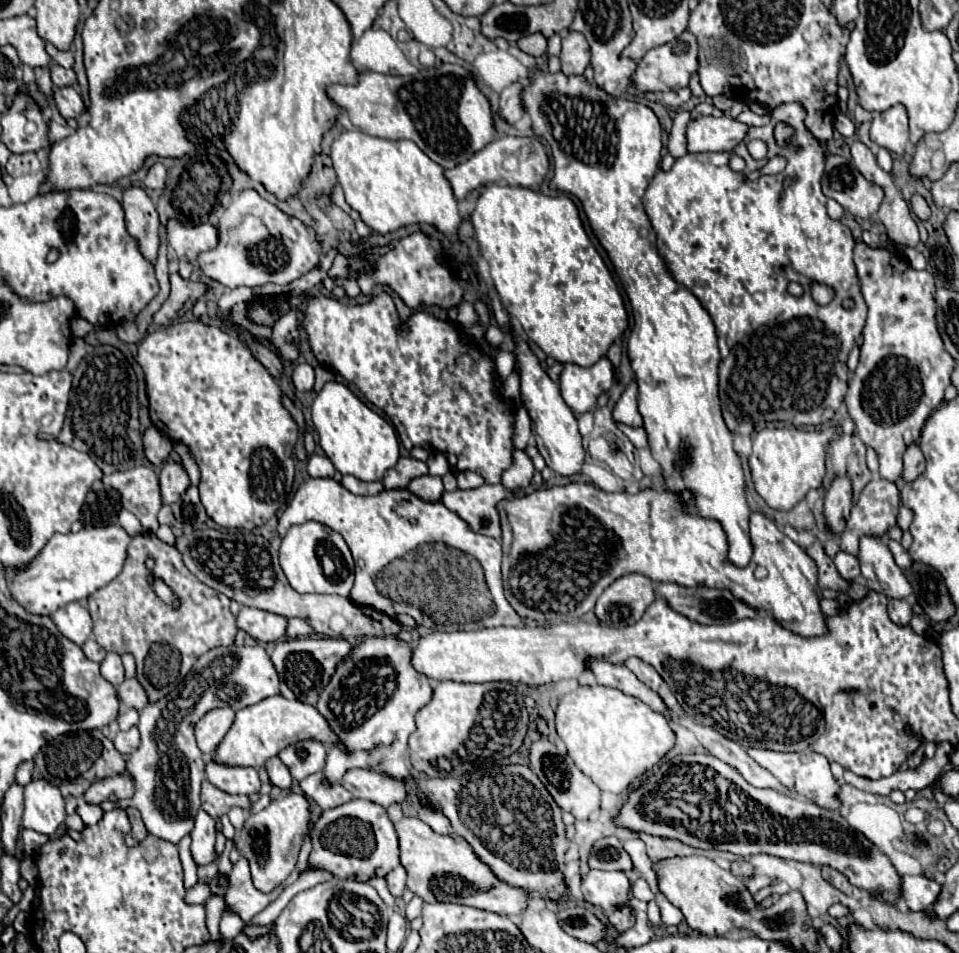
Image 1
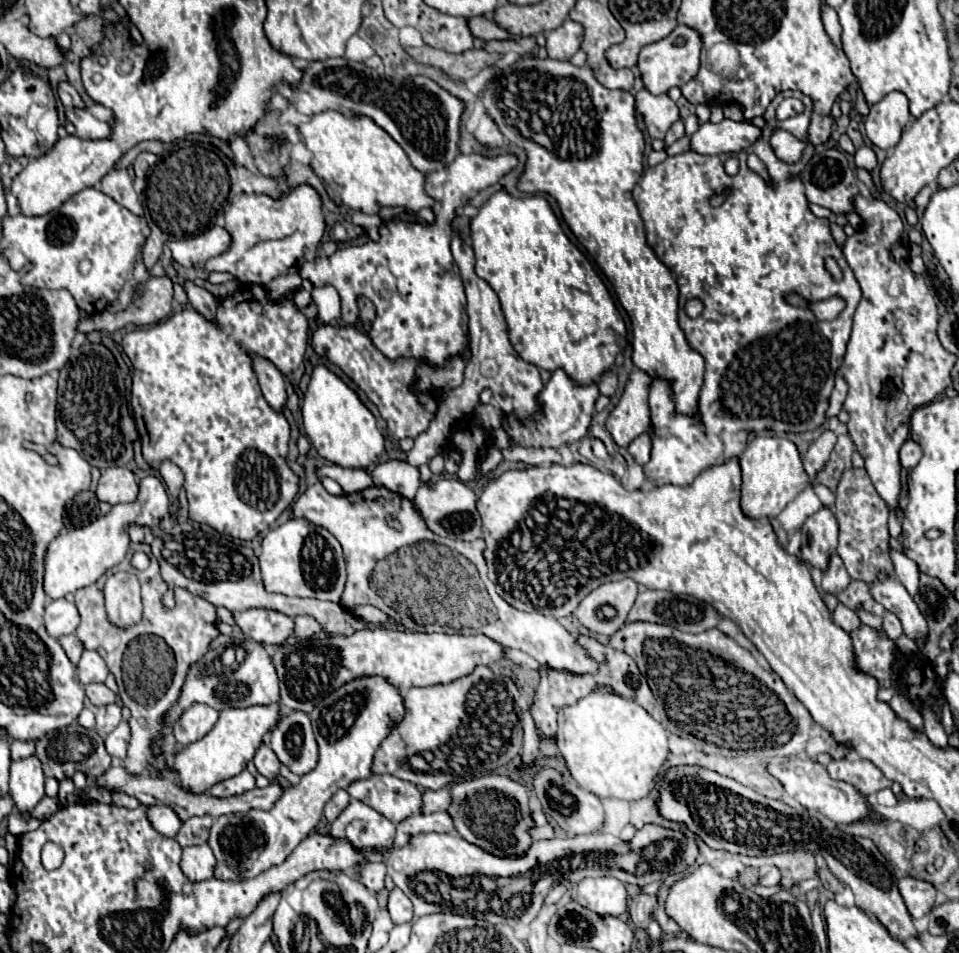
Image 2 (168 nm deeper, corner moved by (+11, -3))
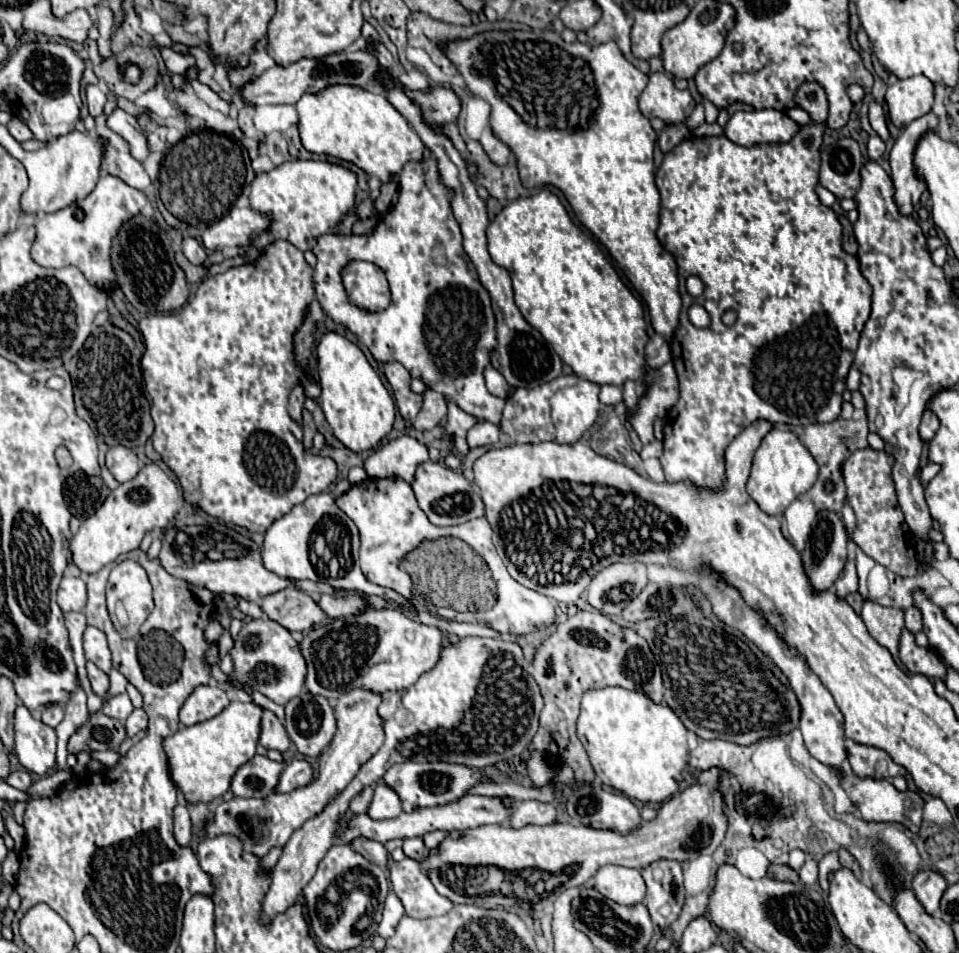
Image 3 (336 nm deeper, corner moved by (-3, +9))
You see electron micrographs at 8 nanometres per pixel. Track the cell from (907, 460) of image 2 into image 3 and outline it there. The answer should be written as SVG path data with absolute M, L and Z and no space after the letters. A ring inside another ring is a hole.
M926 409L926 411L924 411L924 417L922 417L922 425L920 425L920 435L922 435L922 439L924 439L924 441L930 441L930 439L934 437L934 433L938 431L938 425L940 425L938 417L936 417L930 409Z

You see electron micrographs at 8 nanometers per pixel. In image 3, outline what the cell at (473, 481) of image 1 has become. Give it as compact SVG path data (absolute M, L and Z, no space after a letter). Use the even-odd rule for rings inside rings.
M478 421L470 431L468 431L468 445L470 449L482 447L482 445L498 445L500 429L490 423L490 421Z

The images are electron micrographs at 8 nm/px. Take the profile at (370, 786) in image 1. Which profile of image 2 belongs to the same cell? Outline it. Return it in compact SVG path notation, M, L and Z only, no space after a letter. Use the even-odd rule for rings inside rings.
M372 775L370 779L354 781L346 791L352 799L370 805L392 823L400 823L402 819L416 815L422 809L420 789L392 775Z

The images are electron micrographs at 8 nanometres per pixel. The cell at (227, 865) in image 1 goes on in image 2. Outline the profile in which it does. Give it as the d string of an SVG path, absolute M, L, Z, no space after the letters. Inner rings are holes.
M209 815L194 816L182 824L175 840L184 848L208 841L213 818Z

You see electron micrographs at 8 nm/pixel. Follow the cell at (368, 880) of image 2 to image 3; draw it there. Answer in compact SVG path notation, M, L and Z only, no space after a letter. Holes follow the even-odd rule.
M356 837L350 845L352 845L354 851L358 851L360 855L364 855L368 861L376 863L378 867L384 867L386 861L388 861L388 851L378 841L370 841L366 837Z

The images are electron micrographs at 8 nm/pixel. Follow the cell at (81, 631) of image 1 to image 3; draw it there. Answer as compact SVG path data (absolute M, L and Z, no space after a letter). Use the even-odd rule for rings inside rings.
M64 577L58 589L58 605L62 611L84 611L86 583L82 577Z

